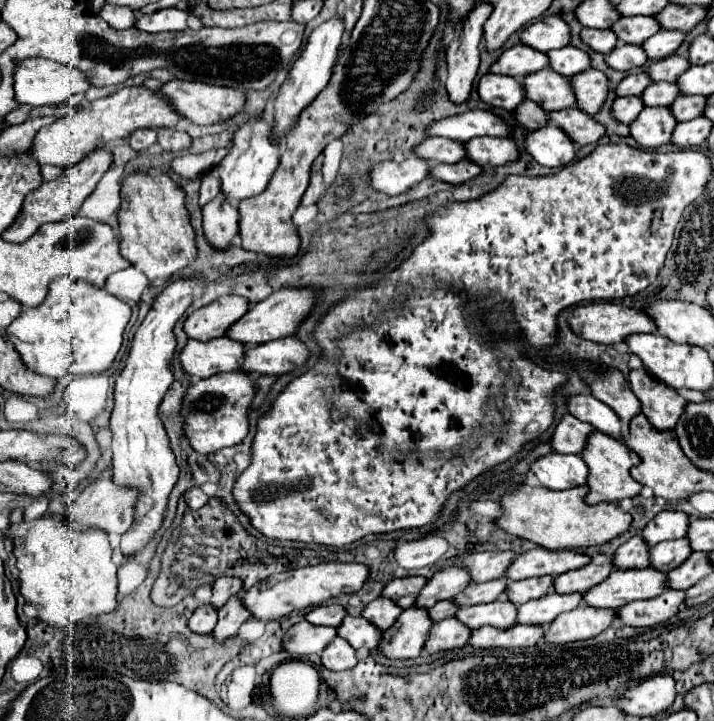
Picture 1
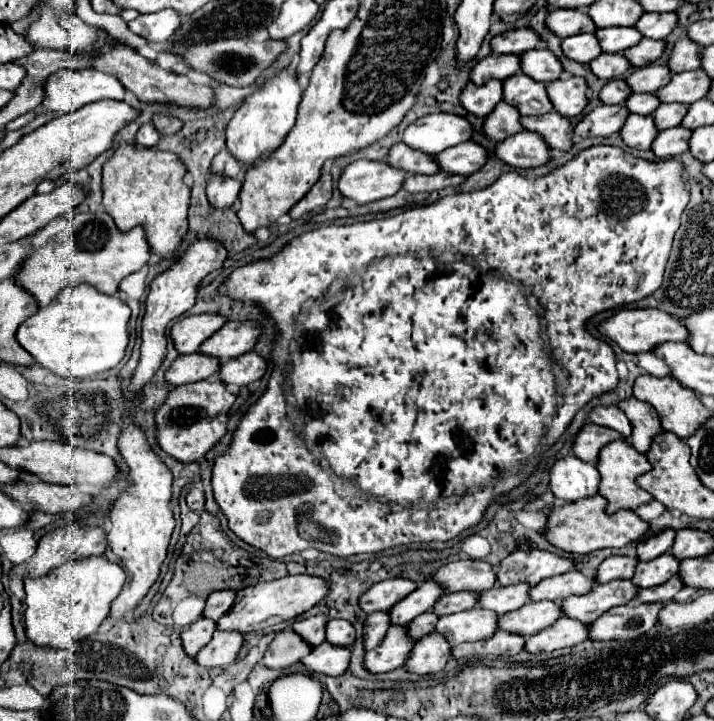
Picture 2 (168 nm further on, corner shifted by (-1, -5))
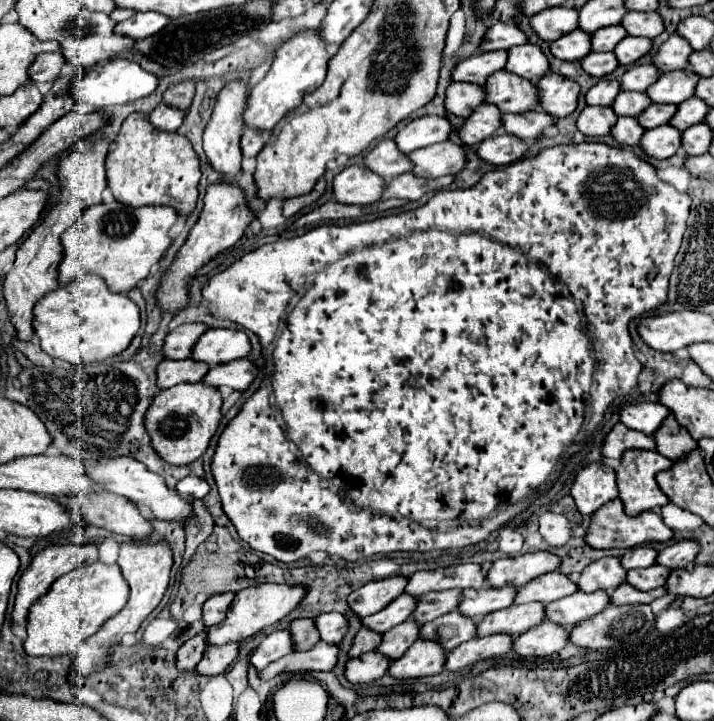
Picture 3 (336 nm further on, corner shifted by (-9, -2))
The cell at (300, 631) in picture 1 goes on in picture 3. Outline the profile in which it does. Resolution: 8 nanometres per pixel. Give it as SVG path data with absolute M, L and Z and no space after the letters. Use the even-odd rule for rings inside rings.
M284 629L284 631L274 631L274 633L270 633L260 645L258 645L258 649L252 653L252 657L250 657L250 663L258 669L258 671L262 671L262 669L266 669L272 661L276 661L276 659L280 659L280 657L284 657L284 655L288 655L288 653L292 653L292 651L296 651L296 647L294 647L294 643L292 643L292 635L290 635L290 631L288 629Z

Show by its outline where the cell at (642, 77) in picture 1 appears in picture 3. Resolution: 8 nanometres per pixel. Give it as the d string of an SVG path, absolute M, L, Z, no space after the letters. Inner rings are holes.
M602 79L586 93L586 101L588 101L588 105L612 105L620 91L622 91L620 81Z

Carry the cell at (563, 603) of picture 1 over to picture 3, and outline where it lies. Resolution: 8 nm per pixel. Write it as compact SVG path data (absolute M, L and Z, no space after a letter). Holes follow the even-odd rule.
M544 603L512 605L508 609L500 609L500 611L494 611L486 617L482 617L478 621L478 637L486 637L486 635L494 635L494 633L522 635L522 631L528 631L530 627L542 623L544 617L546 617Z

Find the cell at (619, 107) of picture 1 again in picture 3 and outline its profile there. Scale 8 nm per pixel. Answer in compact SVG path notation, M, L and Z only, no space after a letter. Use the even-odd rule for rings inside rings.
M586 107L580 113L576 127L584 135L600 137L600 135L608 135L616 121L618 121L618 115L614 115L612 107Z

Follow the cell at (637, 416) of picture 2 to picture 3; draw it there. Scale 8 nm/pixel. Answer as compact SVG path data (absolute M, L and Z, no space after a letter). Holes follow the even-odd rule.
M668 415L662 427L658 427L658 431L652 437L656 439L656 451L672 461L682 459L682 455L698 447L690 433L682 425L678 425L674 415Z

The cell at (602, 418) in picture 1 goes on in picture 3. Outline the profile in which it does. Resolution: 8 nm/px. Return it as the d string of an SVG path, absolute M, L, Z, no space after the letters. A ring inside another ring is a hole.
M636 403L620 411L620 421L636 431L652 435L670 411L660 403Z

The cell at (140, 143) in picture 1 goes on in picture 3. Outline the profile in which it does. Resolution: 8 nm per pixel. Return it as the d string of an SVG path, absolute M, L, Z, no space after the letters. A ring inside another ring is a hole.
M160 103L152 113L150 113L150 123L158 129L158 131L170 131L174 133L180 125L182 125L184 113L178 109L172 109L164 103Z

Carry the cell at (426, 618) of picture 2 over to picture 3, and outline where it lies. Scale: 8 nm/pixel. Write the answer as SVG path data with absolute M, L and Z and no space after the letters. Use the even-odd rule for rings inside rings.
M412 619L404 621L402 625L396 625L394 629L386 631L382 635L382 643L380 643L378 651L388 655L390 659L400 659L406 653L406 649L418 639L418 631L420 631L420 627Z

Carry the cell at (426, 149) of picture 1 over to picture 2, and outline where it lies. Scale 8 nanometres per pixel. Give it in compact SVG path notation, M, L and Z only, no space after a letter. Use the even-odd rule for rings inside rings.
M398 142L390 148L386 164L394 166L394 168L400 168L404 172L410 172L410 174L436 174L438 168L434 166L434 162L430 162L430 158L432 156L410 150L406 144Z

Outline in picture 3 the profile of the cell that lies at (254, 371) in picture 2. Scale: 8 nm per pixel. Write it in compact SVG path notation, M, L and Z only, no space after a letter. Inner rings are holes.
M238 359L232 363L224 363L224 365L214 365L210 367L210 371L206 373L204 381L212 387L222 387L228 385L236 391L244 391L252 385L252 381L258 375L258 367L254 361L250 359Z

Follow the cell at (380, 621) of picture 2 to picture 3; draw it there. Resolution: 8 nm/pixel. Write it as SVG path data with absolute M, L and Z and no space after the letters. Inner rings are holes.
M362 627L358 631L358 635L354 637L350 657L358 657L358 655L364 655L368 651L374 651L374 647L378 647L378 643L382 643L382 633L376 633L376 631Z

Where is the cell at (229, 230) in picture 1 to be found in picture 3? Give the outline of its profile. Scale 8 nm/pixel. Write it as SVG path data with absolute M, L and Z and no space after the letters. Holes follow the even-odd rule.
M234 81L230 85L226 85L216 101L212 119L208 123L208 127L204 129L204 151L206 157L210 159L210 165L216 167L216 171L226 179L232 181L240 171L240 163L242 163L242 153L240 153L240 133L244 129L244 121L242 121L242 113L244 113L244 103L246 103L246 83L242 81Z

